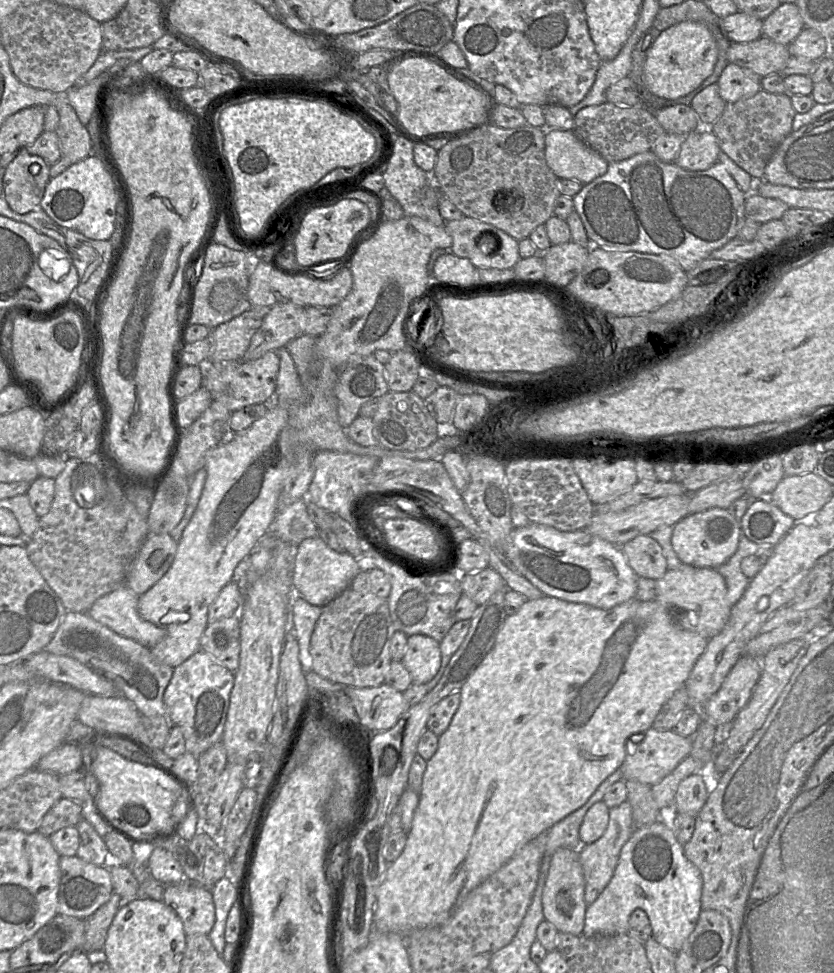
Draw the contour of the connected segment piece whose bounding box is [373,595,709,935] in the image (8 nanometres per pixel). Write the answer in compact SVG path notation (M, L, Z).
M543 595L538 599L528 599L516 614L510 616L507 615L503 626L497 634L493 648L486 655L483 661L477 666L469 679L461 687L459 707L452 717L447 730L439 736L436 753L430 760L427 761L427 767L423 776L422 787L419 794L419 803L414 813L411 828L407 832L406 845L401 855L394 862L388 865L384 880L376 891L373 916L373 928L376 932L396 932L401 935L406 935L415 929L440 926L447 922L456 908L462 903L462 901L472 890L474 890L484 880L486 880L506 862L508 862L522 846L530 842L532 839L536 838L540 833L546 832L555 823L559 822L564 817L583 806L595 792L597 787L622 765L627 754L627 743L630 740L633 741L634 739L638 740L643 738L644 732L652 728L653 721L658 715L662 706L679 688L685 685L685 682L689 678L696 661L704 653L708 645L709 638L705 637L702 634L680 627L677 623L675 623L675 620L673 622L671 617L669 616L669 606L675 605L664 605L655 599L649 601L641 601L636 598L632 598L629 601L619 604L613 608L602 609L584 603L569 602L556 597Z

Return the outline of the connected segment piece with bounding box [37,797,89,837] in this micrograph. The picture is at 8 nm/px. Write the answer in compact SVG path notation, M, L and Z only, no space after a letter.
M62 797L44 815L37 831L39 831L42 835L46 837L50 837L53 833L55 833L56 831L62 828L68 826L76 826L77 823L82 819L82 810L84 805L89 805L89 804L81 804L79 802L76 802L75 800Z

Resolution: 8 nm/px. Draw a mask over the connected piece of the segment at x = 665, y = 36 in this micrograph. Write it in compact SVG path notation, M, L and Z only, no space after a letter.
M687 21L661 32L648 51L643 82L655 96L677 99L695 90L708 78L717 61L717 46L710 30L702 23Z

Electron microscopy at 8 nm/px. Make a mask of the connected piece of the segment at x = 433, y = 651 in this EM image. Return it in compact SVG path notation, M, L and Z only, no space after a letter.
M422 634L408 636L401 662L409 672L412 683L426 684L439 670L440 643Z

